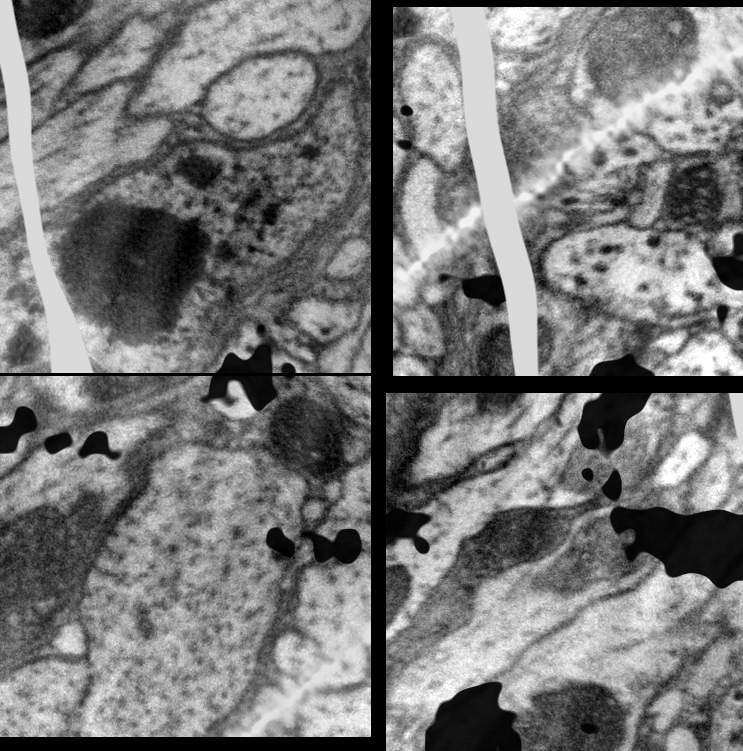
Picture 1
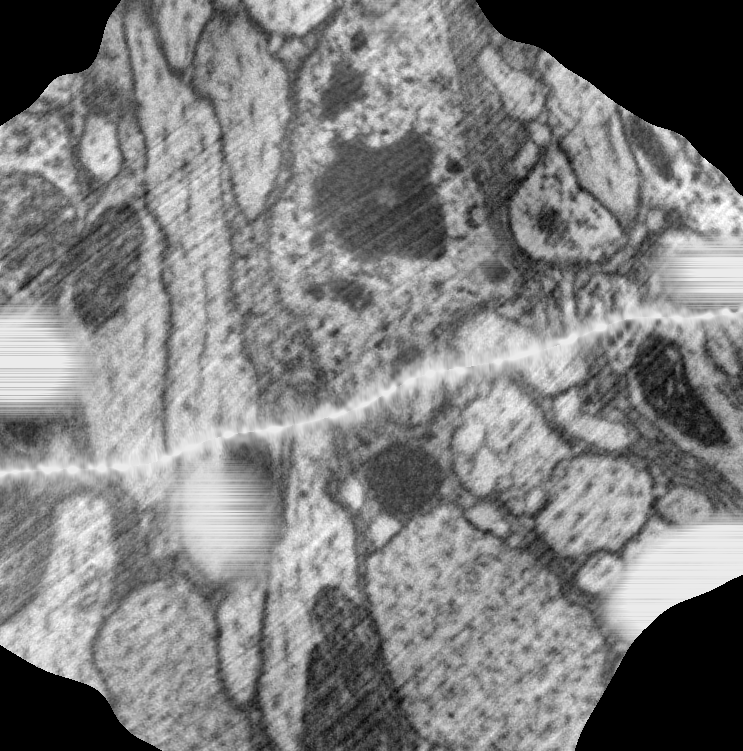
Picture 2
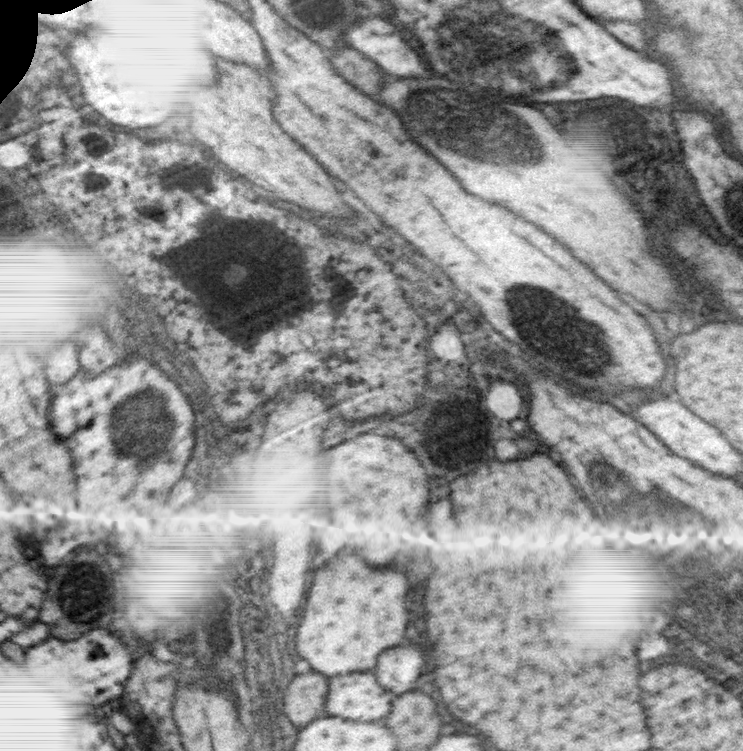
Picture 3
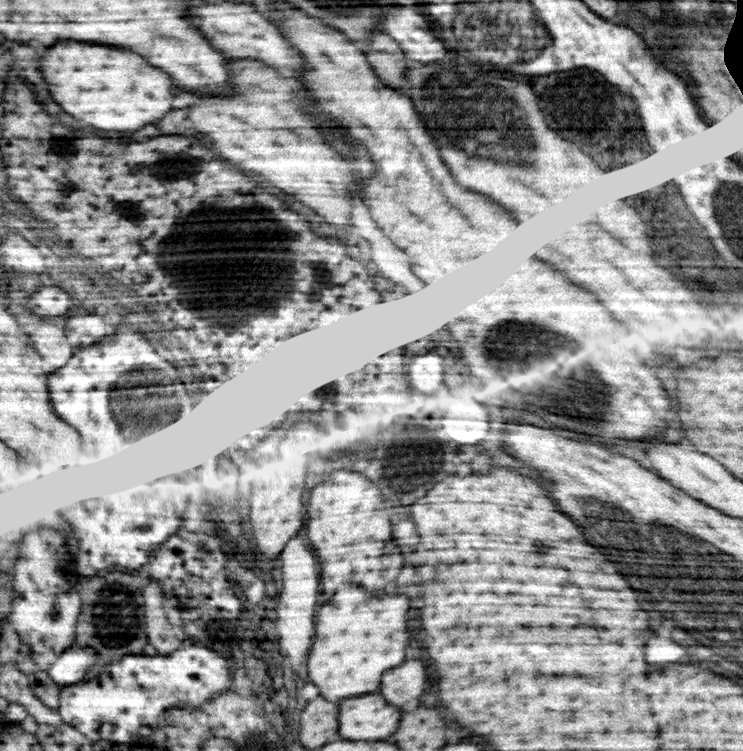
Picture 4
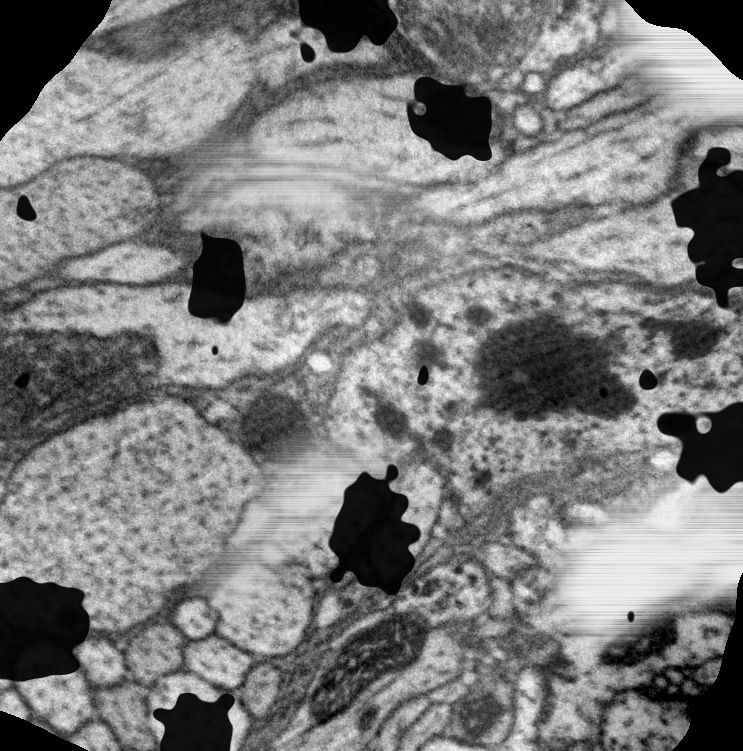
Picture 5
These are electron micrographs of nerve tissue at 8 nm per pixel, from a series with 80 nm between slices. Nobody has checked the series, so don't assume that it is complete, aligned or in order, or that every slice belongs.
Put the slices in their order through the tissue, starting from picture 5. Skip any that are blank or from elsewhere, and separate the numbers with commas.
5, 2, 3, 4, 1

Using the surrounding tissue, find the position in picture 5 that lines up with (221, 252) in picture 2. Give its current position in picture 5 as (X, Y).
(452, 228)

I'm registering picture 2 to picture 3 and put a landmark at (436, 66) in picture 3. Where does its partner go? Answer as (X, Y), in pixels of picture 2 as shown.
(83, 212)

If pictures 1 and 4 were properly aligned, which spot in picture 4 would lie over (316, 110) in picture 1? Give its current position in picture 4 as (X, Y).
(52, 106)

